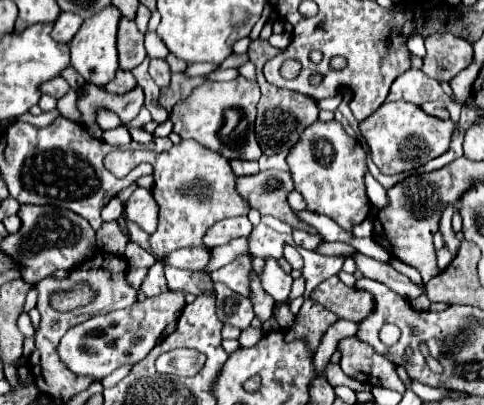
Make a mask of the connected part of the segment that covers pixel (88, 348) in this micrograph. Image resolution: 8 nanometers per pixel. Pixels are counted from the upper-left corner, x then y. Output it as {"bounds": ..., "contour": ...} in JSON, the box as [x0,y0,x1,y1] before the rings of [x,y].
{"bounds":[59,290,185,382],"contour":[[[167,290],[167,292],[161,292],[157,296],[151,296],[151,298],[143,298],[143,300],[137,300],[135,304],[131,304],[129,308],[123,308],[123,310],[115,310],[115,312],[107,312],[107,314],[97,314],[73,328],[69,328],[69,332],[61,338],[59,342],[59,358],[61,362],[73,372],[73,374],[79,374],[79,376],[91,376],[95,382],[101,382],[105,376],[109,376],[113,370],[125,366],[125,364],[137,364],[141,362],[157,344],[157,340],[161,338],[163,330],[171,324],[171,322],[177,322],[179,316],[181,316],[181,310],[185,306],[185,292],[183,290]]]}

